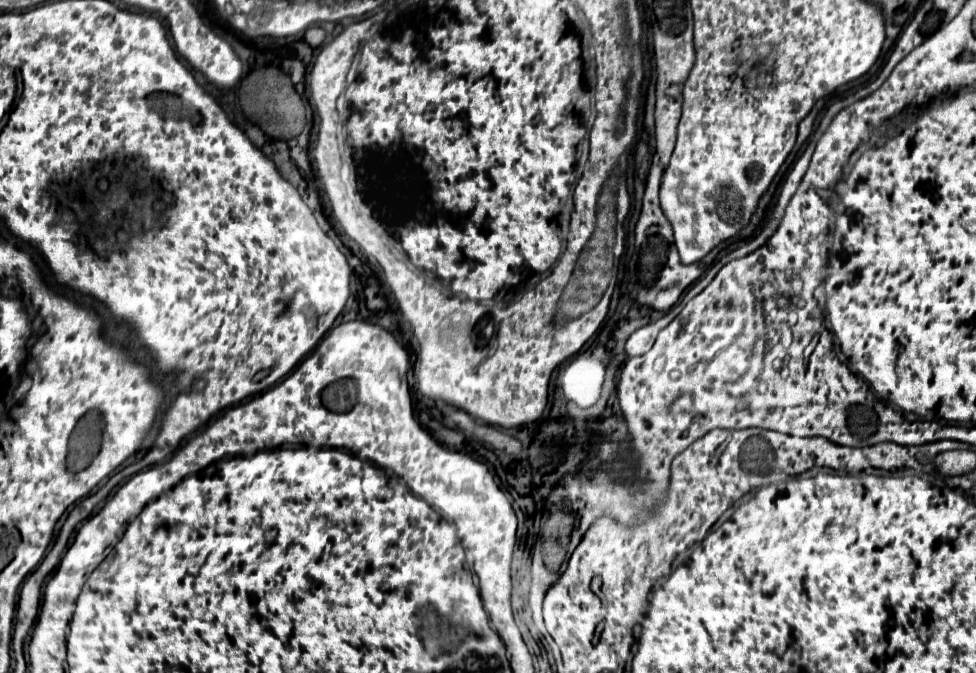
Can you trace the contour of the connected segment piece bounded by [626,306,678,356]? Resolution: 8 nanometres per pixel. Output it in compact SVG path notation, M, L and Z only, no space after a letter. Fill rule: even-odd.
M678 306L672 308L670 312L665 313L658 320L650 322L648 326L638 328L638 330L628 338L628 342L626 342L626 354L628 354L628 356L640 356L640 354L646 354L646 352L652 348L652 344L656 342L658 332L660 332L668 322L671 322L678 316L676 312L678 312Z

